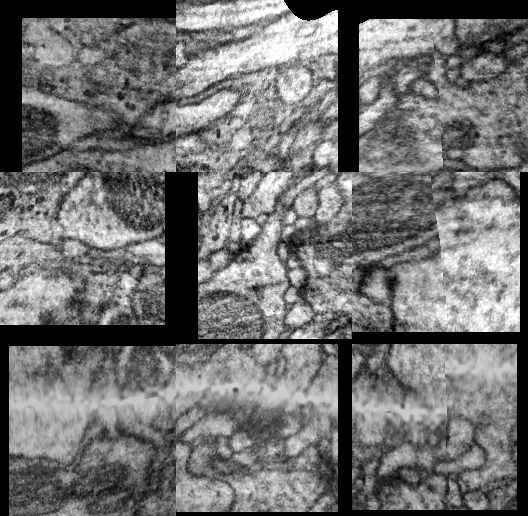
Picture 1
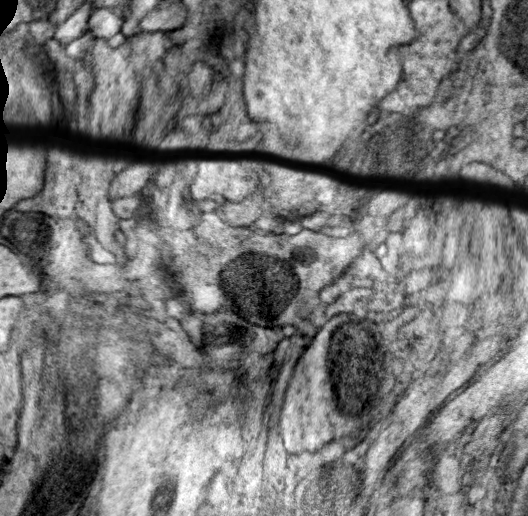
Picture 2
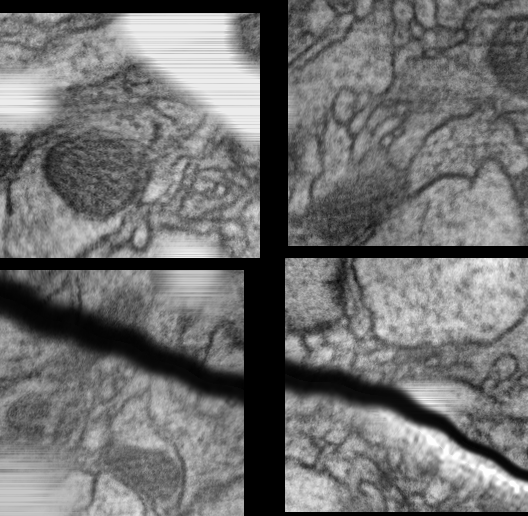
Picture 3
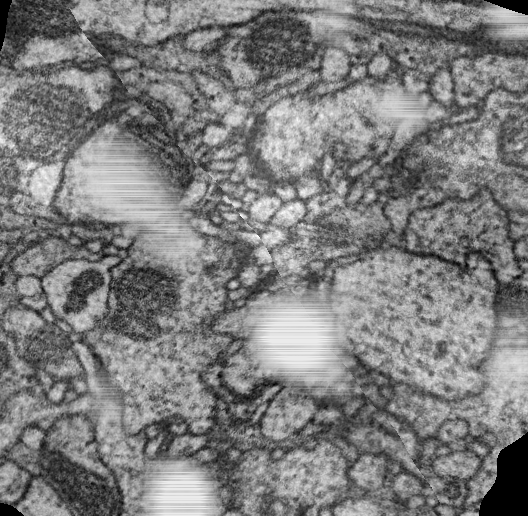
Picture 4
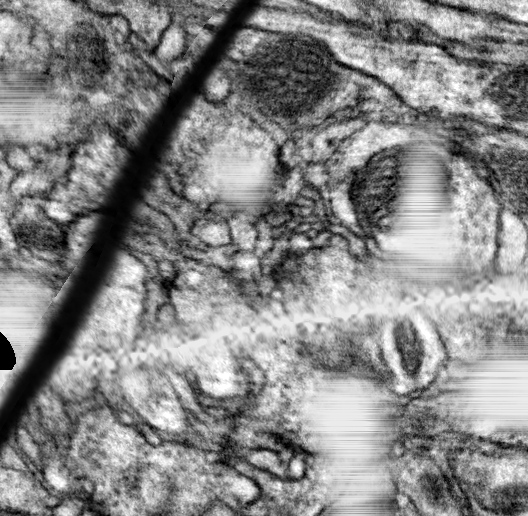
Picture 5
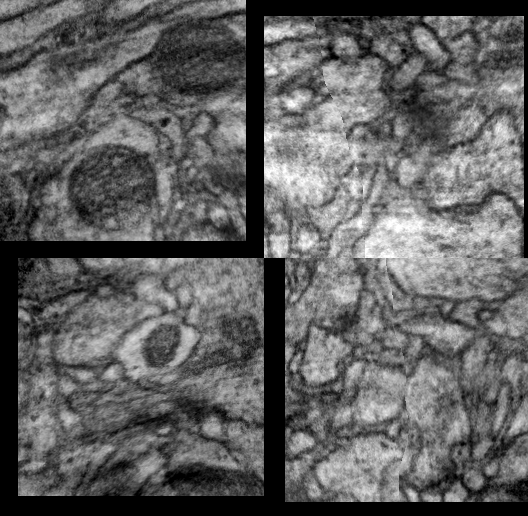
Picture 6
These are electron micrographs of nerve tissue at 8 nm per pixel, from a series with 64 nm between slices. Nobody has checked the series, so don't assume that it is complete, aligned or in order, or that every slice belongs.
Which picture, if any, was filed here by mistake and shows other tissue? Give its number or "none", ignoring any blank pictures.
none

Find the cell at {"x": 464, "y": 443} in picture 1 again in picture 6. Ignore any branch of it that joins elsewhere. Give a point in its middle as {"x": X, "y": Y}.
{"x": 474, "y": 356}

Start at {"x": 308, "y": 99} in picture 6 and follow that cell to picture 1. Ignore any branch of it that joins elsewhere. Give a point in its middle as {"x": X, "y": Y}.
{"x": 294, "y": 86}

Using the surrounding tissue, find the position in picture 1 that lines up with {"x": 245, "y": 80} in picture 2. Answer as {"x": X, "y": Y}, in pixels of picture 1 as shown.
{"x": 406, "y": 384}

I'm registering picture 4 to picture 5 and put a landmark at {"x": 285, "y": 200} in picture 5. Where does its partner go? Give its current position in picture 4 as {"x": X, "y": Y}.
{"x": 233, "y": 168}

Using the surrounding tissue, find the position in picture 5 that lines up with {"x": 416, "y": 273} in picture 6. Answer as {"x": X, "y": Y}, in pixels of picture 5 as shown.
{"x": 113, "y": 315}

